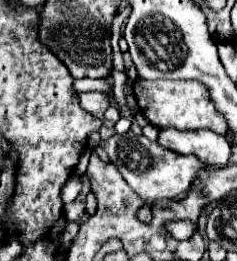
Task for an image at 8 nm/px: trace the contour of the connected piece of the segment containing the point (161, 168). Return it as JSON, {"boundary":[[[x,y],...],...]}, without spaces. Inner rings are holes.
{"boundary":[[[133,130],[111,136],[103,142],[103,146],[125,182],[145,200],[147,206],[157,200],[173,200],[175,196],[183,194],[191,186],[197,170],[203,166],[201,162],[197,162],[197,158],[165,150],[157,142],[151,142],[143,134],[135,134]]]}

